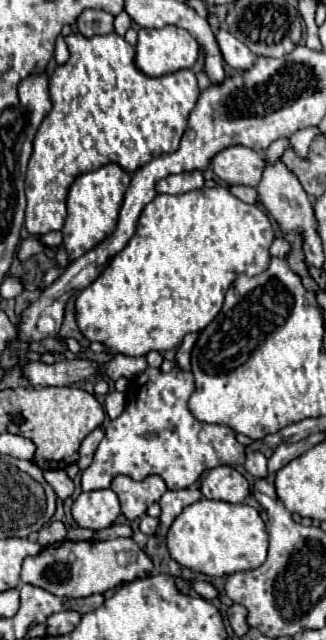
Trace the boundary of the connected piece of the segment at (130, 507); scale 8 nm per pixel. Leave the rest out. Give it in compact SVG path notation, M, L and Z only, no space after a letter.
M119 474L111 480L111 490L119 496L121 512L125 514L125 518L135 520L139 516L145 516L145 510L149 508L149 504L157 502L167 490L167 486L155 474L143 480L133 480L131 476Z

